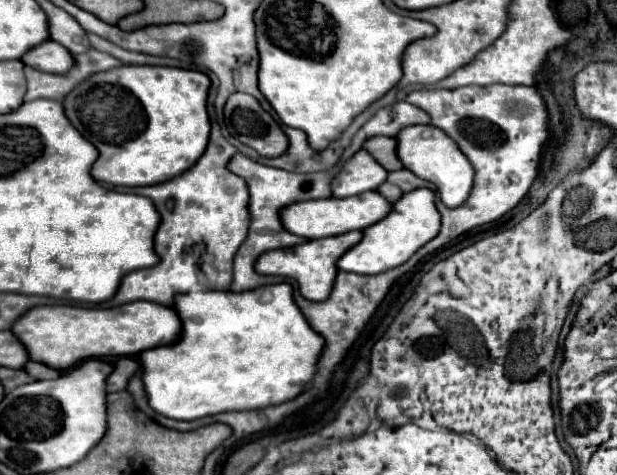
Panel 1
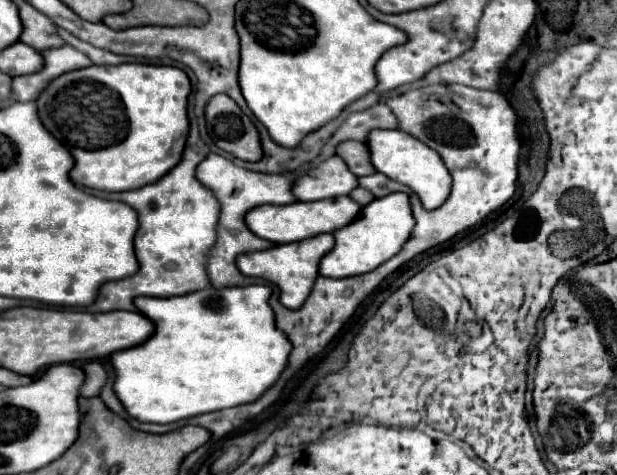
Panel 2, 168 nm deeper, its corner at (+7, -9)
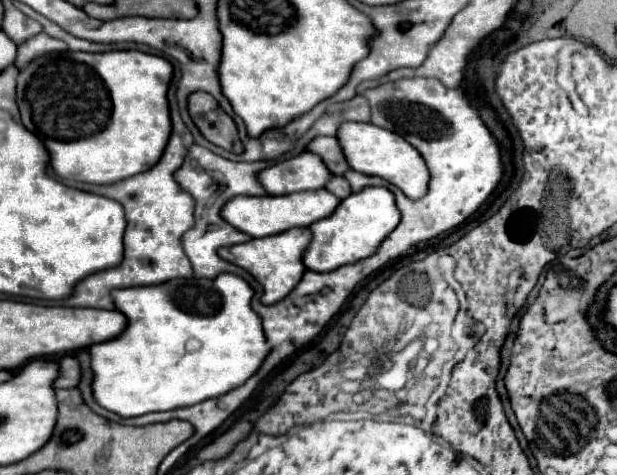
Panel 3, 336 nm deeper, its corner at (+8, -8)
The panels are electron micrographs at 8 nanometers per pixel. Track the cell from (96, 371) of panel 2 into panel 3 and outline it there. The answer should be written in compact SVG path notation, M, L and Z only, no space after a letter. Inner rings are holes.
M60 357L58 361L58 377L54 379L54 387L76 387L78 379L80 379L80 367L78 361L74 357Z

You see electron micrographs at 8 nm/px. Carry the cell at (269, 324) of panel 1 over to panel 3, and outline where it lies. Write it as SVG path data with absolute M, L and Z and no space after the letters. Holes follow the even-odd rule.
M220 273L214 279L178 277L150 287L142 285L110 291L116 311L126 317L128 325L118 337L88 349L92 367L92 395L96 403L102 403L104 409L118 413L120 417L138 417L152 411L170 411L196 405L240 387L252 371L262 365L266 351L270 351L260 317L250 307L252 295L252 287L234 273Z

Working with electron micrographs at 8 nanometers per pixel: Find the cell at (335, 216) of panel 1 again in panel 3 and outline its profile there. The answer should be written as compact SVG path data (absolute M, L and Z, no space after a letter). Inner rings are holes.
M324 189L316 191L298 191L282 197L272 197L272 195L262 195L262 197L250 197L250 195L236 195L230 201L224 203L222 207L222 219L236 227L238 231L250 235L250 237L266 237L274 233L282 233L290 227L308 227L310 223L324 219L338 207L340 199L330 195Z

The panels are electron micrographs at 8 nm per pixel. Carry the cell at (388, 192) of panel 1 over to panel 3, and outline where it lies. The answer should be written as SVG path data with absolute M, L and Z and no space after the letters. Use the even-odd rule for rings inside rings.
M332 175L332 177L328 179L328 183L324 185L324 189L326 189L326 191L330 191L332 195L336 195L338 199L344 199L346 195L350 195L350 193L352 193L352 191L350 191L348 181L346 181L342 175Z

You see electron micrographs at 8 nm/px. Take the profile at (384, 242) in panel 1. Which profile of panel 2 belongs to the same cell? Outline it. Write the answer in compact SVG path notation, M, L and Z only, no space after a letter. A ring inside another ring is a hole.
M397 192L385 198L377 198L361 210L355 222L333 234L335 248L323 256L319 272L325 274L327 278L349 278L367 274L385 264L387 260L391 260L395 254L399 254L405 242L411 238L413 228L415 228L415 218L407 194Z

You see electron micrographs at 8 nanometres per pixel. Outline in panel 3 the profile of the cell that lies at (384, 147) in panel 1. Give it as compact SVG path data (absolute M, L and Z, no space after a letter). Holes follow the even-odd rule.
M316 137L314 141L310 141L306 145L306 149L310 153L316 153L322 157L324 165L330 169L330 173L334 175L344 175L350 167L340 151L340 145L338 145L338 139L336 137Z

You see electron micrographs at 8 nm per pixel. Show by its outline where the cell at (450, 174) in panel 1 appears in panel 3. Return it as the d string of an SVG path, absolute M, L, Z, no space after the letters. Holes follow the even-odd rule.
M346 121L338 127L336 137L338 137L342 155L346 163L350 165L350 169L386 179L388 183L396 185L408 199L420 199L426 193L426 181L430 179L430 173L426 171L424 159L398 133L376 127L372 123Z

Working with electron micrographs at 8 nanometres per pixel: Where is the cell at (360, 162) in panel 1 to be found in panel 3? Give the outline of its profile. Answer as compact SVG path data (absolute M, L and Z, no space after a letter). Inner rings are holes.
M310 151L280 161L258 173L260 185L270 195L286 195L284 191L272 189L288 189L288 193L322 189L326 185L326 179L330 179L330 171L326 171L322 159Z

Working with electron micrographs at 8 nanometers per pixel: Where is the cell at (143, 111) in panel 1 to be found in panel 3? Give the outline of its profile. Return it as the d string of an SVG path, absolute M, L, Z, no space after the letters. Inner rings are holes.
M106 51L106 53L46 53L20 69L16 77L16 105L20 109L22 125L32 131L48 149L50 165L62 179L82 183L116 183L138 171L146 171L162 155L166 135L170 135L168 111L168 83L172 79L172 65L158 55L142 51Z

